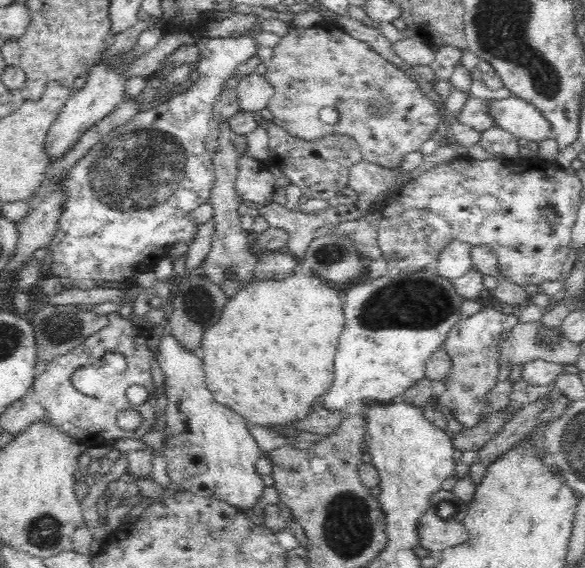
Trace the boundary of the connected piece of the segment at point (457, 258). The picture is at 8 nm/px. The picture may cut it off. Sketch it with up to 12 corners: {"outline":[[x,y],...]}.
{"outline":[[457,239],[437,258],[438,274],[453,281],[473,264],[471,244]]}

